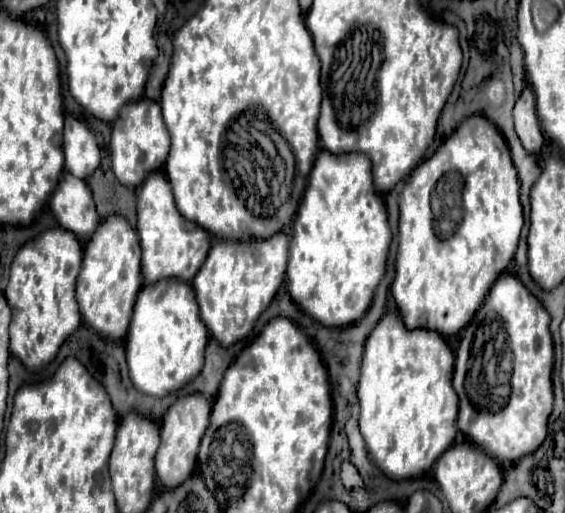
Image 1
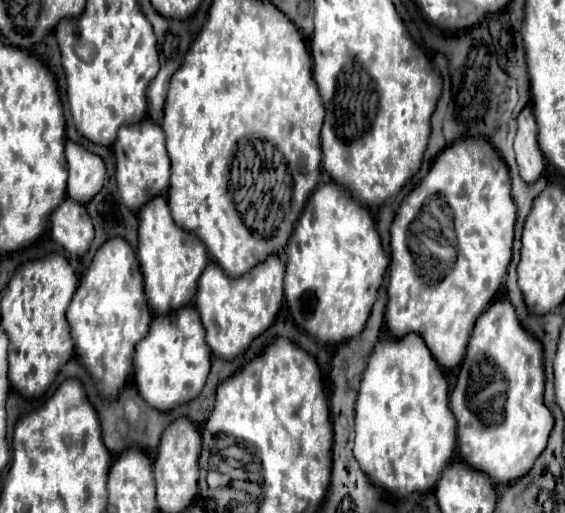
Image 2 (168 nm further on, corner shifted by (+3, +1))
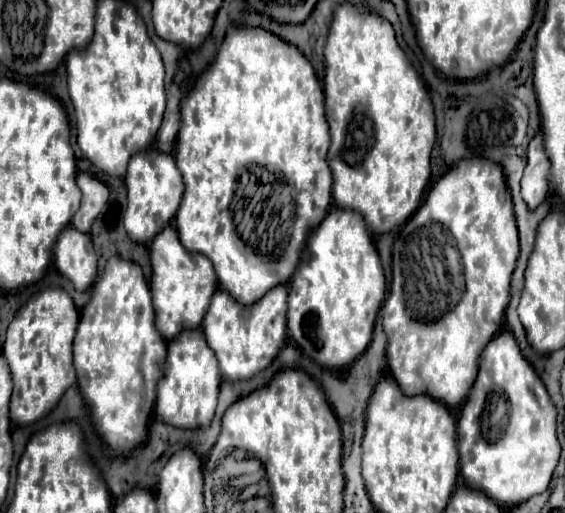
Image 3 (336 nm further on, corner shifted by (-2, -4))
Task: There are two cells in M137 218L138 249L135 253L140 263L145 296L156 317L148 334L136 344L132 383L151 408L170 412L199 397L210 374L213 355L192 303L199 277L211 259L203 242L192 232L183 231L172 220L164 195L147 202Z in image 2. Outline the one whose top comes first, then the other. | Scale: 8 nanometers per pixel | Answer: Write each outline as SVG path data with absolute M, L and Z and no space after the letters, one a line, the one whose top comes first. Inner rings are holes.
M164 195L147 202L137 218L138 249L135 253L140 263L145 296L156 316L172 315L194 302L199 277L211 261L210 256L197 236L175 224Z
M193 305L184 306L172 315L153 318L148 334L136 344L132 383L151 408L159 412L174 411L201 395L212 357L197 310Z

